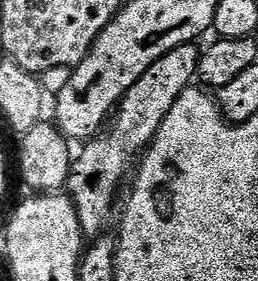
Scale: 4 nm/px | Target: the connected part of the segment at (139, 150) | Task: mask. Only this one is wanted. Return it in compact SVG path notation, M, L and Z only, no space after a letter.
M195 42L173 48L173 52L165 52L165 56L153 63L141 76L141 80L137 80L137 84L133 84L133 88L125 92L125 96L113 111L110 125L98 136L90 139L80 149L84 149L80 154L78 151L77 157L72 161L71 175L65 190L71 203L75 205L84 239L94 240L106 231L103 229L111 218L111 209L115 206L119 185L122 184L131 161L133 166L154 140L165 116L169 116L169 108L177 104L177 100L186 90L192 89L199 72L200 53L200 47Z

